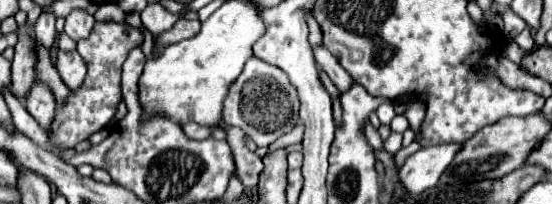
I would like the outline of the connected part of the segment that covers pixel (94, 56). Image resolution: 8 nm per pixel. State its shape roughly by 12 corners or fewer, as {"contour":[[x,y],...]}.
{"contour":[[95,21],[77,41],[83,85],[57,105],[55,149],[103,129],[121,97],[121,65],[143,34]]}

